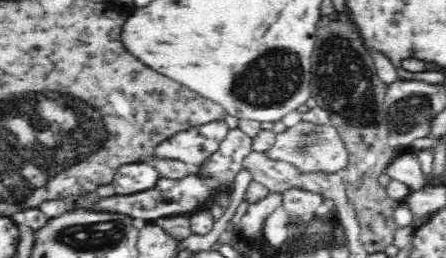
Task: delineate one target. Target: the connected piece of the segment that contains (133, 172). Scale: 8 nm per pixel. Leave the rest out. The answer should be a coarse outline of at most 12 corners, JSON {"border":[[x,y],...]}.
{"border":[[152,163],[120,166],[112,186],[116,195],[136,194],[156,186]]}

